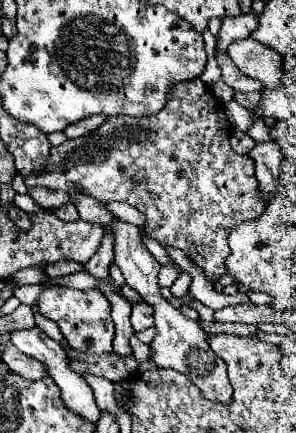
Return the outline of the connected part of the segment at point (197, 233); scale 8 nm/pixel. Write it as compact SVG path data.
M199 78L183 80L171 86L171 96L167 104L151 116L111 116L95 132L67 140L61 146L51 148L47 166L37 176L25 180L27 188L45 186L51 190L69 192L69 184L79 184L91 196L101 202L123 200L135 206L143 216L143 232L147 238L159 242L161 246L181 250L197 268L201 268L209 282L219 282L227 274L225 260L231 254L229 232L243 222L257 220L265 202L253 172L253 160L249 156L235 154L229 146L229 136L233 127L228 121L223 104L213 96L211 88Z

